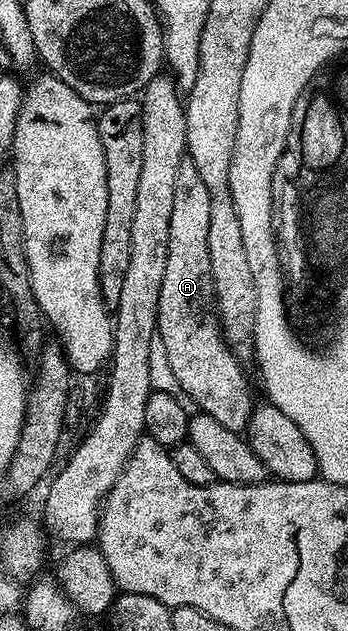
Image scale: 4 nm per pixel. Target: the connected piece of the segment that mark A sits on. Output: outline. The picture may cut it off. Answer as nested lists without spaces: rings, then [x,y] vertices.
[[[186,158],[179,161],[179,174],[175,184],[175,198],[171,213],[171,241],[167,241],[167,270],[163,276],[163,289],[159,292],[159,313],[157,314],[157,334],[163,337],[167,349],[168,364],[171,365],[180,388],[187,393],[190,404],[207,417],[215,417],[219,425],[238,433],[244,432],[253,415],[255,400],[249,392],[249,379],[245,376],[242,360],[234,355],[225,343],[221,331],[221,321],[213,294],[213,274],[211,273],[211,253],[207,245],[207,228],[211,225],[211,193],[195,169],[195,161]]]

